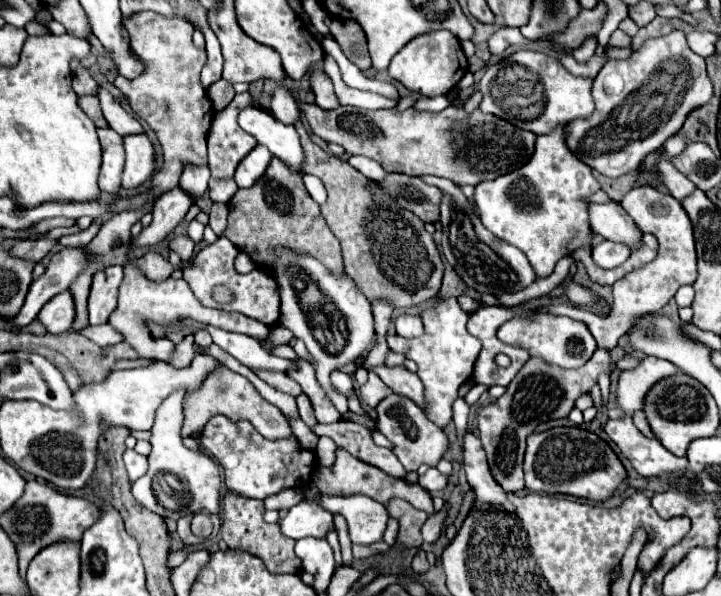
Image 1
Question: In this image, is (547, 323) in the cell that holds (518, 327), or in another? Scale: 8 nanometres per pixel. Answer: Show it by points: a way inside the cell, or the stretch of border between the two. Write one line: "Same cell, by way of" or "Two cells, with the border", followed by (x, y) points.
Same cell, by way of (533, 329)

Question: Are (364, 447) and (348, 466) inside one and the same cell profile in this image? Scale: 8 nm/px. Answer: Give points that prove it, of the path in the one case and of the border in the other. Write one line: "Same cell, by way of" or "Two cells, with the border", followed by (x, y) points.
Two cells, with the border (338, 448), (346, 450), (357, 460), (375, 466), (375, 468), (380, 468), (389, 476), (392, 476)

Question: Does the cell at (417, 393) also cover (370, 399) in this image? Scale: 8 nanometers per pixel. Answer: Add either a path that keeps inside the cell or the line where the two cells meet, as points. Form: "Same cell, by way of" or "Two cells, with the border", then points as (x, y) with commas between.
Two cells, with the border (368, 371), (375, 372), (393, 390), (393, 393)

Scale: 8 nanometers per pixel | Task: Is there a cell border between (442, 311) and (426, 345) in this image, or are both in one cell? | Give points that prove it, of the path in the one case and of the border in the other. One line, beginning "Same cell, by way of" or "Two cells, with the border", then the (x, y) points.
Same cell, by way of (439, 335)

